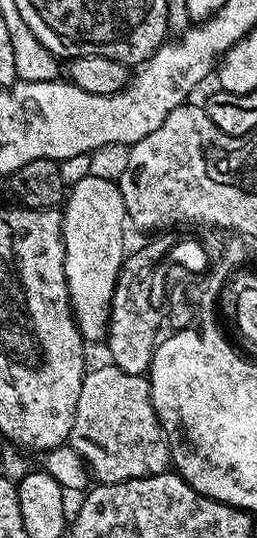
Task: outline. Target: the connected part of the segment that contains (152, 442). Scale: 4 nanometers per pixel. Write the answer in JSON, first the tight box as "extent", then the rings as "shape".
{"extent":[70,365,170,484],"shape":[[[107,365],[85,373],[70,445],[84,457],[91,477],[100,484],[165,473],[170,466],[168,440],[154,410],[147,377]]]}

